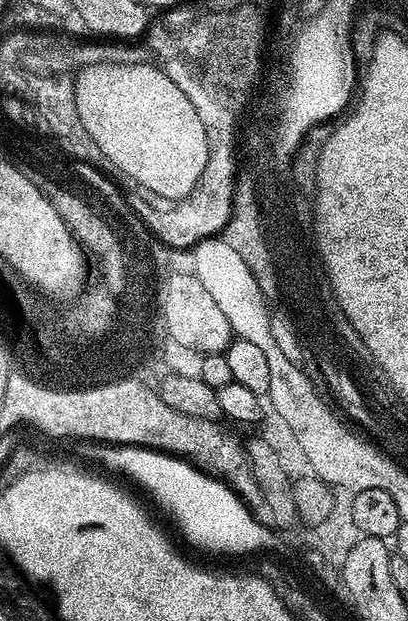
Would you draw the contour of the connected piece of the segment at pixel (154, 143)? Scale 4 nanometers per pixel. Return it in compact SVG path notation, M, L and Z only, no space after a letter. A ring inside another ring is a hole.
M123 62L99 63L96 66L86 66L80 69L74 75L74 92L76 98L76 108L80 114L80 122L83 125L82 133L89 136L95 141L95 146L124 174L127 178L132 178L136 187L142 187L144 190L151 190L157 197L165 197L168 200L178 200L180 198L188 198L198 182L198 178L206 170L206 162L209 160L209 140L206 139L205 124L201 122L197 116L197 109L189 102L189 98L181 92L174 84L174 80L170 79L163 70L160 70L154 64L145 62L137 62L127 65Z

